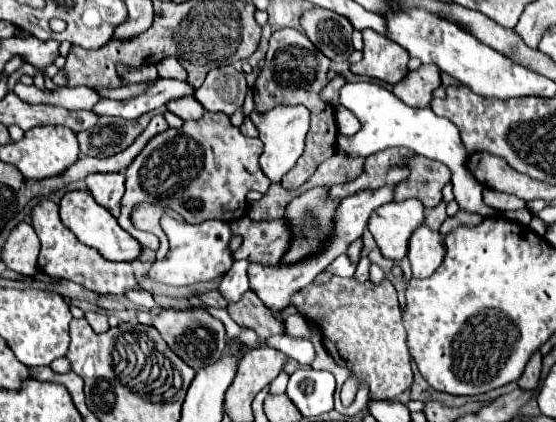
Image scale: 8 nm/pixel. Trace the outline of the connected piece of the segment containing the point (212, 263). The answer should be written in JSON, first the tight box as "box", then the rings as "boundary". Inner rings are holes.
{"box":[149,215,233,285],"boundary":[[[169,215],[161,217],[161,227],[167,233],[169,239],[169,253],[163,261],[153,263],[151,271],[149,271],[149,279],[151,281],[159,281],[159,283],[167,283],[167,285],[193,285],[199,281],[213,281],[217,277],[221,277],[223,273],[227,273],[227,269],[233,265],[231,259],[231,251],[229,251],[229,239],[231,239],[231,231],[229,225],[223,221],[205,221],[199,225],[189,225],[189,223],[181,223],[175,221]]]}

